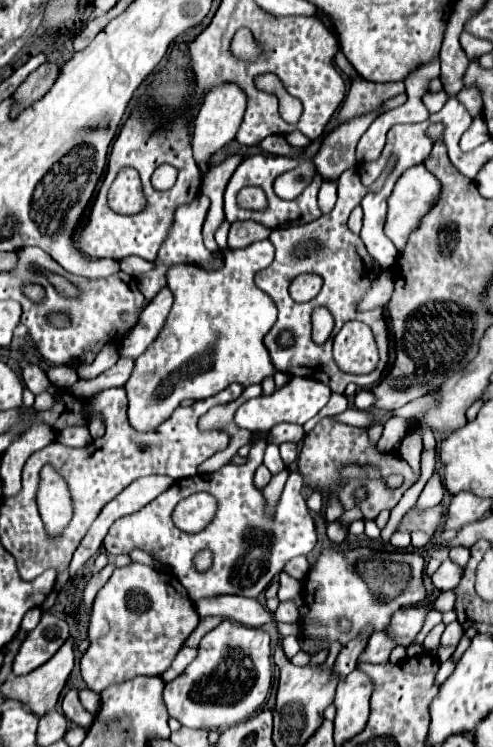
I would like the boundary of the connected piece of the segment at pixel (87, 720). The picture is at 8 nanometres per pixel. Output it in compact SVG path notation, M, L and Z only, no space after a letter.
M72 689L72 691L68 691L68 693L64 695L62 711L64 711L64 717L66 717L68 721L72 721L72 723L76 723L76 725L80 725L80 727L84 727L84 729L88 729L90 723L92 723L92 719L94 719L94 715L88 713L88 711L80 705L80 701L78 701L78 691L76 691L76 689Z

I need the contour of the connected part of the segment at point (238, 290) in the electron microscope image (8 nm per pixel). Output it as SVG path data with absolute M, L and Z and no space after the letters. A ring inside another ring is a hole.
M266 239L244 249L228 249L224 251L224 257L226 263L218 271L204 271L202 267L194 265L174 265L168 269L166 279L174 293L172 311L158 339L136 359L134 371L124 385L124 389L128 389L126 393L130 403L128 421L136 431L156 431L186 397L210 397L234 381L242 385L254 385L262 383L266 377L274 377L276 371L262 339L276 323L278 310L274 301L254 285L256 271L272 263L274 245ZM170 381L178 381L178 387L170 387ZM148 389L158 389L158 397L154 397L154 393Z

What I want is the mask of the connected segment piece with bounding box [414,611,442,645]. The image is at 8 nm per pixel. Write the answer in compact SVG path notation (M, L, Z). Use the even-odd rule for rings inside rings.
M434 611L434 613L428 613L428 617L426 617L426 621L424 621L424 627L422 627L422 631L418 633L418 637L416 637L416 641L414 641L414 645L422 645L422 641L424 641L424 637L438 625L442 621L442 613L440 611Z

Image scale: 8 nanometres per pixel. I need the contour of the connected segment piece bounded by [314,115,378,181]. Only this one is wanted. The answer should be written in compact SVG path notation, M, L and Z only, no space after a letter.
M366 115L356 117L348 121L346 125L336 127L324 141L320 151L314 157L316 171L324 181L336 181L342 171L356 165L354 151L358 145L358 139L364 135L364 131L370 127L370 123L378 115Z

